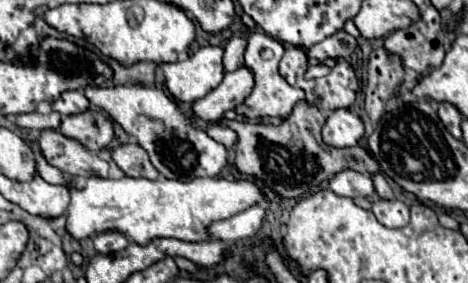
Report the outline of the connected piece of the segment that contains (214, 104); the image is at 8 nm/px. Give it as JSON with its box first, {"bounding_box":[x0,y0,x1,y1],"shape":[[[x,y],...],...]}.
{"bounding_box":[191,67,253,123],"shape":[[[247,67],[227,73],[213,91],[193,101],[191,105],[193,117],[205,123],[217,123],[225,111],[241,105],[251,89],[253,89],[253,75]]]}

